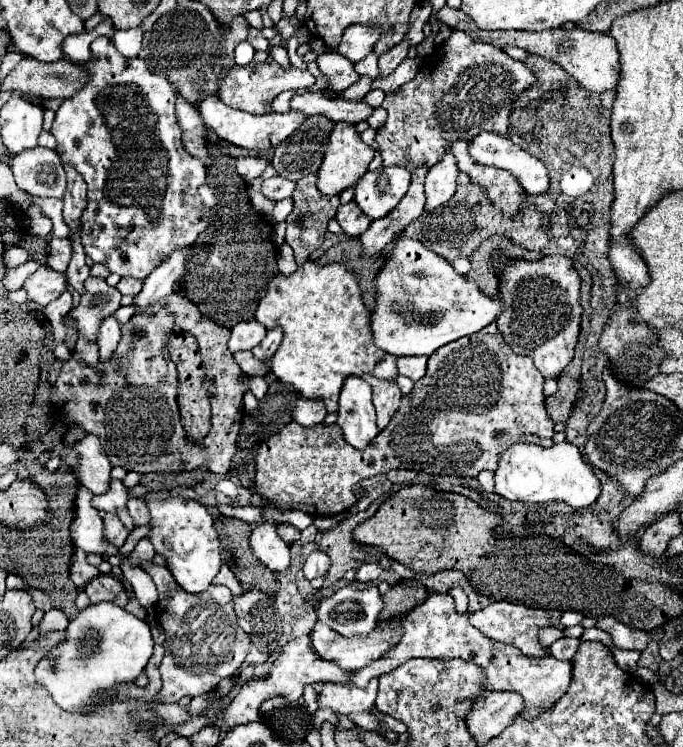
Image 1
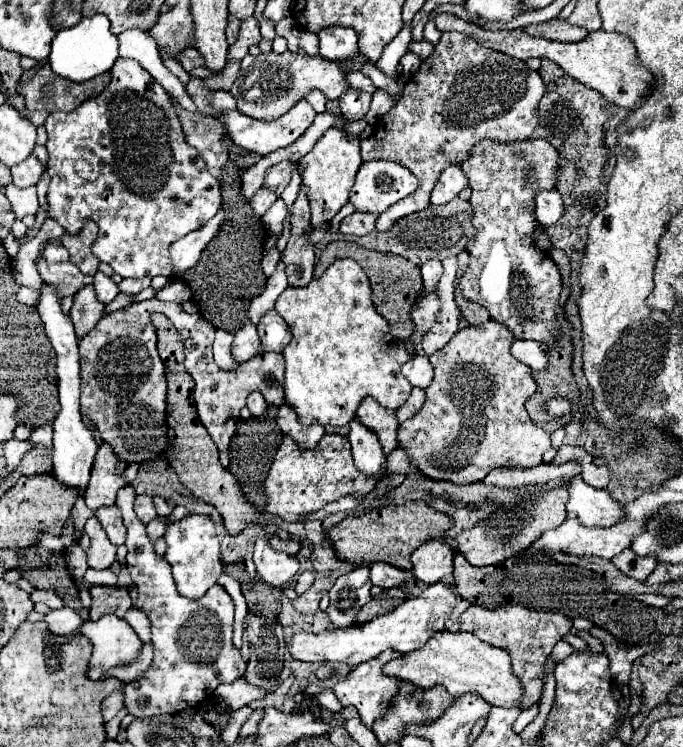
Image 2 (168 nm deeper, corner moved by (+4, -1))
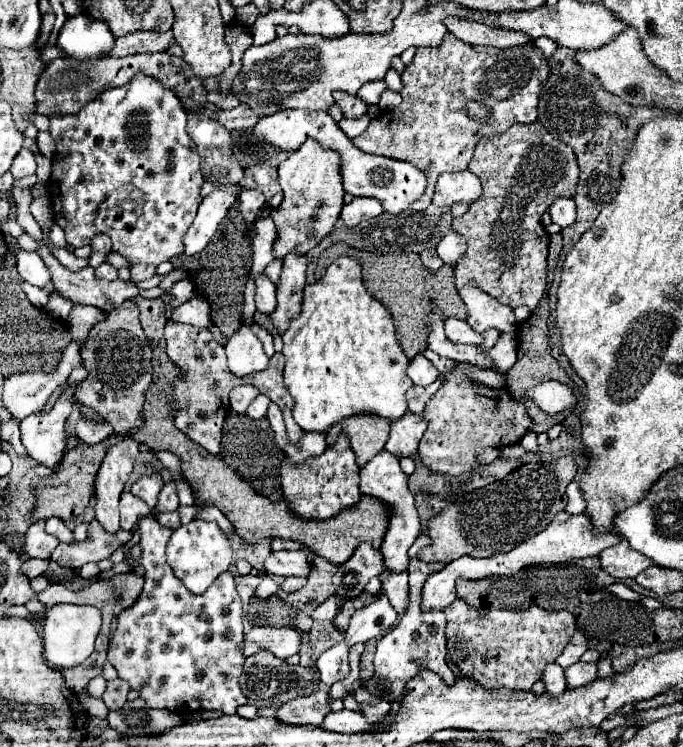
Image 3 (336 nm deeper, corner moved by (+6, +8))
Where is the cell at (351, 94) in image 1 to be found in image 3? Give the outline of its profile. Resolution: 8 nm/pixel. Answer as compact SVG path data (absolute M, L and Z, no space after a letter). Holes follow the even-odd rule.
M335 93L335 103L341 107L345 119L359 119L367 113L367 103L361 101L359 97L347 95L347 93Z

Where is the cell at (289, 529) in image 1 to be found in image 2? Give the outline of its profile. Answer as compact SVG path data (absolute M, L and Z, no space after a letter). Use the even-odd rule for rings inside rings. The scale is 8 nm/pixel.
M273 536L273 538L269 540L269 544L271 544L273 548L277 548L277 550L289 554L289 556L295 556L295 554L299 552L299 548L301 548L301 544L299 544L297 540L293 540L293 538L277 538L277 536Z

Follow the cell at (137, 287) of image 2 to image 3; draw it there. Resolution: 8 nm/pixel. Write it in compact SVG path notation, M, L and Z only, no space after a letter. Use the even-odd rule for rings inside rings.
M133 265L133 267L131 267L131 281L133 281L133 283L151 279L153 275L155 275L155 267L153 267L153 265Z

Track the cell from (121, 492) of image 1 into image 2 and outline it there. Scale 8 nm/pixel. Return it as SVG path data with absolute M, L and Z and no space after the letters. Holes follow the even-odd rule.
M127 484L125 488L121 488L117 492L117 502L115 506L121 510L123 516L123 524L127 528L127 568L129 574L137 586L137 608L145 610L149 620L151 620L151 640L155 646L155 656L153 662L149 666L149 670L133 684L125 686L125 708L131 716L135 718L151 718L157 714L177 714L185 708L195 708L199 702L211 698L209 694L213 694L213 690L221 684L221 682L233 682L235 678L245 674L245 660L241 658L239 650L235 650L233 646L233 600L231 596L219 586L211 586L207 590L207 594L203 598L191 600L185 598L177 592L173 576L171 576L171 568L169 562L165 558L159 558L153 550L153 544L149 542L147 534L145 534L145 526L141 524L141 520L137 520L135 512L133 512L133 501L135 500L135 488L131 484Z

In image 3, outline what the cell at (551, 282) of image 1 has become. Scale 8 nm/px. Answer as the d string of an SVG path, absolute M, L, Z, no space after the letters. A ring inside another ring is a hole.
M539 123L513 125L503 135L497 135L493 139L481 139L477 143L475 155L469 163L469 171L479 177L483 185L483 199L479 199L479 203L473 203L463 217L453 219L453 229L467 241L467 253L455 265L457 289L461 289L467 281L475 281L499 303L509 305L511 309L515 309L517 305L527 305L531 311L535 311L539 299L545 293L547 277L549 235L541 225L541 215L555 199L575 197L575 187L579 183L577 157L569 145L559 141Z

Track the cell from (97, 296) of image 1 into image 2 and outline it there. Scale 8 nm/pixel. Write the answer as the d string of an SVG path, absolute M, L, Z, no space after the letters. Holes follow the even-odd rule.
M97 272L97 274L93 276L93 288L95 288L97 300L99 300L101 304L113 302L113 298L119 294L119 292L117 292L117 284L115 284L109 276L105 276L103 272Z

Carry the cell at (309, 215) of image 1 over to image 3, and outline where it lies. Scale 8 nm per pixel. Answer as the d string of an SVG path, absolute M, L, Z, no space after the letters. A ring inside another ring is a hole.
M287 255L287 259L283 261L281 281L277 287L277 307L269 315L271 325L279 335L283 335L289 329L289 321L299 317L301 313L305 271L307 271L307 257Z

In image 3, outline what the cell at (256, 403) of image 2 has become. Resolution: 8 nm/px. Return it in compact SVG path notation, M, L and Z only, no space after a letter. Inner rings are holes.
M257 395L255 401L249 405L249 409L247 409L245 413L247 413L251 419L261 419L261 417L265 417L269 403L271 403L271 401L269 401L265 395Z

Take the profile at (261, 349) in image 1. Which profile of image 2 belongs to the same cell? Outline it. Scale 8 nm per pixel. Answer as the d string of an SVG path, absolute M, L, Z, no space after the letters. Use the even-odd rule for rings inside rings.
M275 310L267 312L261 318L261 322L257 324L257 332L261 338L263 352L283 352L283 348L291 340L289 326L285 324L285 320L281 320L281 316L277 316Z

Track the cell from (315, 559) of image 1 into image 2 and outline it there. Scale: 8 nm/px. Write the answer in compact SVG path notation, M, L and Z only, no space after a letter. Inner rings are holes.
M307 570L307 572L299 574L297 584L295 584L295 592L297 592L297 594L307 592L307 590L309 590L309 586L313 584L313 580L315 580L315 572L313 572L313 570Z

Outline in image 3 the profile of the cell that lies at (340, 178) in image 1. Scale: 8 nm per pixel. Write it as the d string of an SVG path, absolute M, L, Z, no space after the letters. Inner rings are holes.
M311 139L281 161L277 173L283 189L283 201L271 213L277 227L273 257L283 261L289 253L307 255L307 251L311 251L325 235L331 233L343 209L345 191L339 179L339 155L335 155L335 151L323 151L323 147Z

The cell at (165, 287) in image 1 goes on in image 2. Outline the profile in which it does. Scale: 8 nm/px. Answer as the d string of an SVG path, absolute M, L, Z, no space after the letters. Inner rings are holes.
M219 210L205 226L201 226L197 232L189 232L189 236L179 238L177 242L173 242L169 246L169 258L171 258L171 266L173 266L173 274L169 276L169 280L175 278L175 274L189 270L191 266L197 264L197 260L201 258L203 248L209 244L209 240L217 234L221 220L225 218L225 212Z

